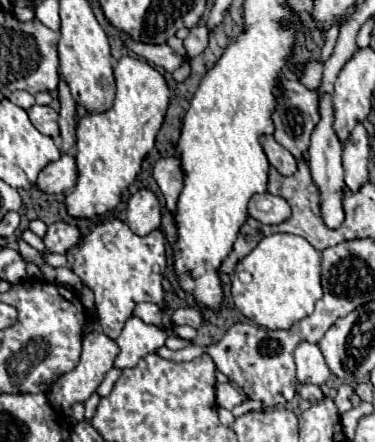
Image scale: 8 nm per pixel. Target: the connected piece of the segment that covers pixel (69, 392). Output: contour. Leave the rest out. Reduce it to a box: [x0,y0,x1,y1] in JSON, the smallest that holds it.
[47,330,119,410]

